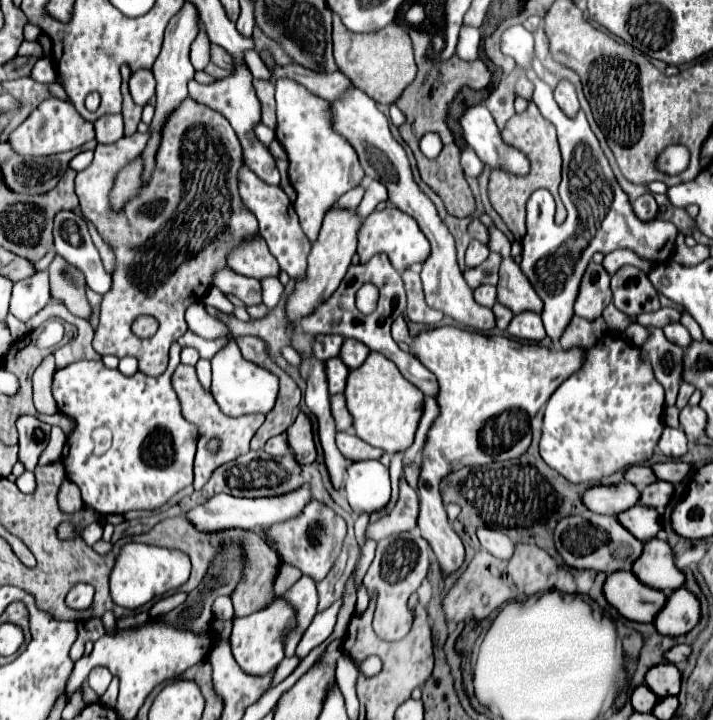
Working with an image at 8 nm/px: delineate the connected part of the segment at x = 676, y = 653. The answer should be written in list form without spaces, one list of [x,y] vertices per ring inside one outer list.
[[[673,645],[669,651],[665,651],[665,661],[669,661],[669,663],[673,663],[673,665],[679,665],[679,663],[683,663],[685,659],[687,659],[687,655],[689,655],[689,645]]]

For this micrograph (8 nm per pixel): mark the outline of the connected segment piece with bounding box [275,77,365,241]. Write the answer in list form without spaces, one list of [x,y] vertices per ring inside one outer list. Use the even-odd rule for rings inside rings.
[[[285,77],[277,79],[275,99],[277,99],[275,137],[287,153],[289,181],[297,191],[293,207],[299,215],[305,235],[309,237],[309,241],[315,241],[325,213],[343,193],[361,185],[365,173],[359,165],[355,149],[331,129],[331,121],[327,117],[329,103],[325,99],[309,93],[303,85]]]

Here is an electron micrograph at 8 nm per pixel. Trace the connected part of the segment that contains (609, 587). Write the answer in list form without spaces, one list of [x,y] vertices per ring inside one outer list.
[[[631,571],[607,575],[603,595],[625,619],[639,623],[651,623],[665,605],[665,593],[645,587]]]

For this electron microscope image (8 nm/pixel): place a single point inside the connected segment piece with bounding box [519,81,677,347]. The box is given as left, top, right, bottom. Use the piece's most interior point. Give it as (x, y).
(554, 257)

